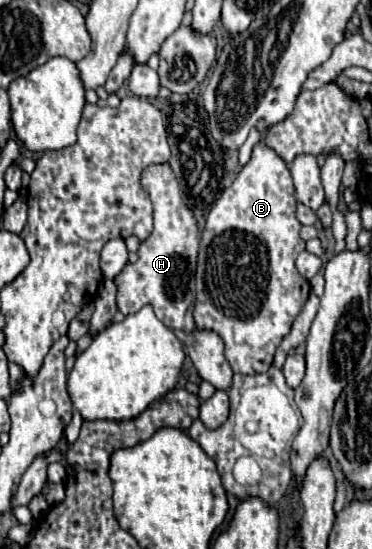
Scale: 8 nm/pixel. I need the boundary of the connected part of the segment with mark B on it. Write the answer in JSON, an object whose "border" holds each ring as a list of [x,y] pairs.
{"border":[[[259,142],[253,150],[251,162],[241,168],[235,182],[223,190],[207,216],[205,230],[201,232],[199,260],[197,260],[197,300],[195,324],[199,330],[213,330],[225,342],[225,358],[237,374],[263,374],[273,364],[273,354],[283,336],[289,334],[295,316],[301,312],[309,298],[311,286],[297,272],[295,260],[305,250],[299,236],[299,220],[295,218],[295,196],[289,166]]]}

